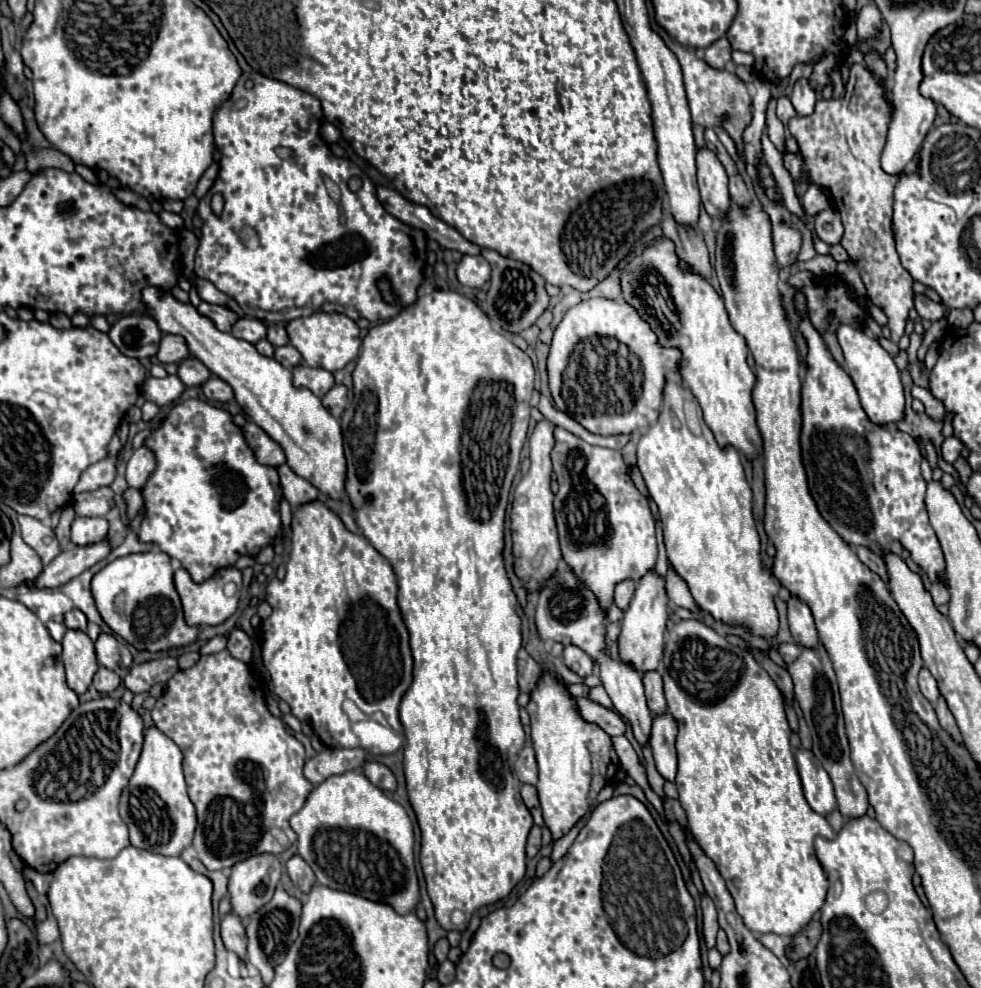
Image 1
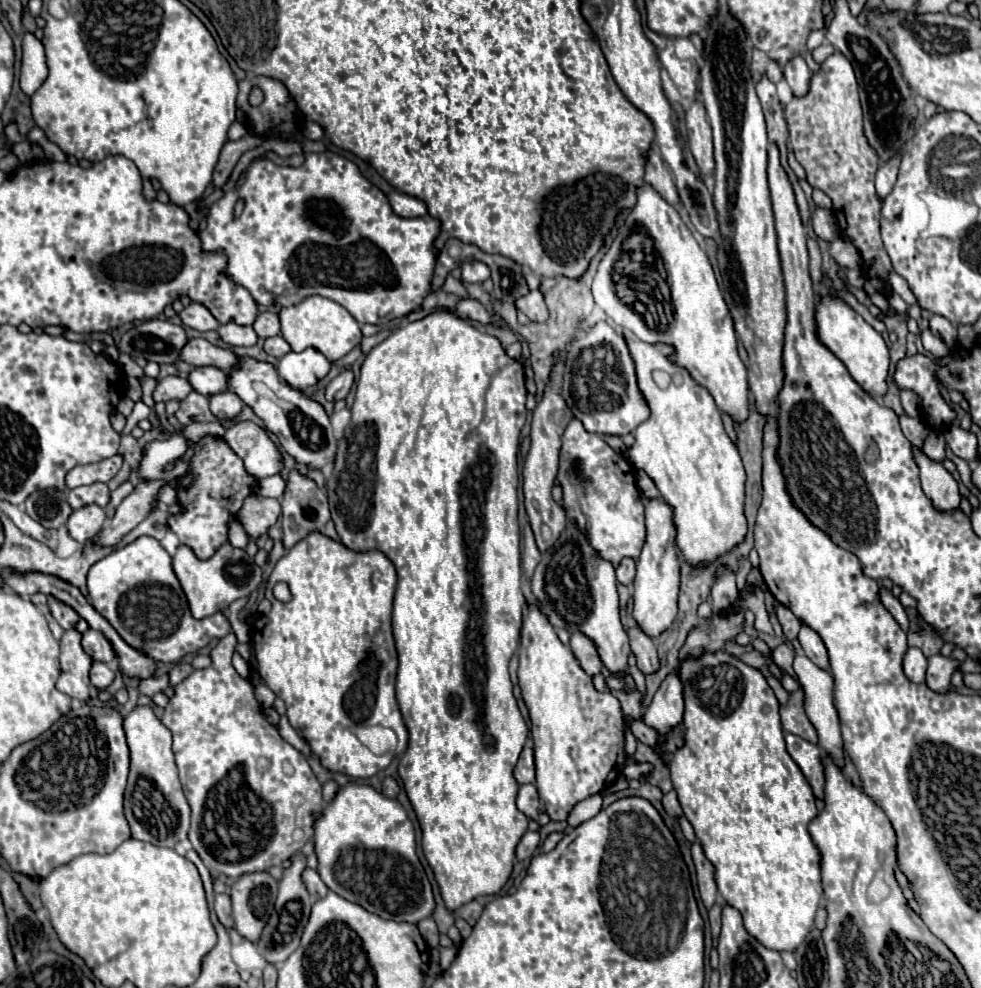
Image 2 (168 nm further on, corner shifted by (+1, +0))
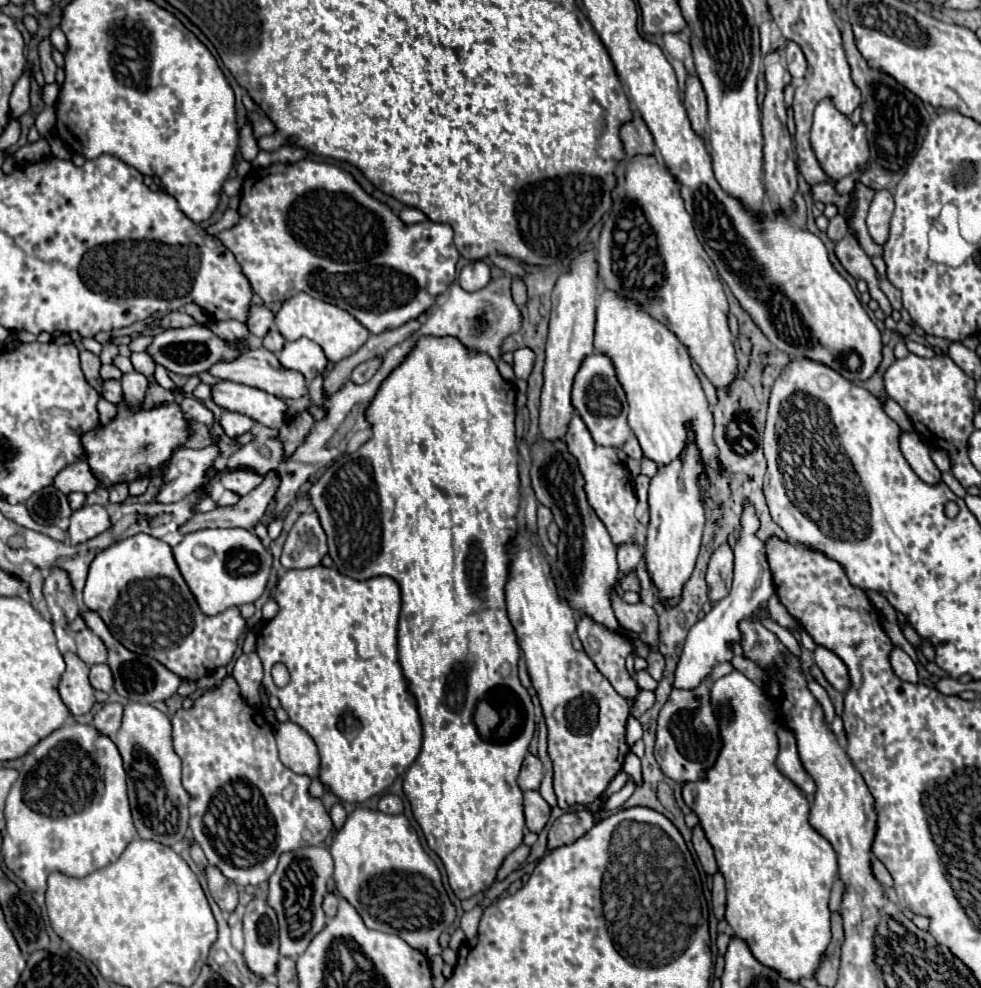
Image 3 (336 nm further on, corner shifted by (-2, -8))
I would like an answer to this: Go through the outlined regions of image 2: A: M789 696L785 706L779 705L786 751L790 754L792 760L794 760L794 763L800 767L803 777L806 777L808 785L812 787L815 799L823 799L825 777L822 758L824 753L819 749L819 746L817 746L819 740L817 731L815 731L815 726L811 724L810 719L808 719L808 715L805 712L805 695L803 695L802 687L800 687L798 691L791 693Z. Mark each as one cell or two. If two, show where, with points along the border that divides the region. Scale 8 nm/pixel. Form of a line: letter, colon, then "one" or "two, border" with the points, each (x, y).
A: two, border (783, 731), (790, 731), (816, 744)

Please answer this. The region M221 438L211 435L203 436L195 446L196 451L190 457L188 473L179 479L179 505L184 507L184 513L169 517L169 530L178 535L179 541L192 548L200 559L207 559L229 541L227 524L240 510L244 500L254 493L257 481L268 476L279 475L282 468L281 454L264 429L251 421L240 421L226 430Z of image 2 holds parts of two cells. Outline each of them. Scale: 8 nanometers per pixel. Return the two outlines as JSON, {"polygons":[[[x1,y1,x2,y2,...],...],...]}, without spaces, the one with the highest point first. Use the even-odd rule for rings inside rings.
{"polygons":[[[240,421,226,430,221,439,241,458,248,475,261,481,279,475,282,468,281,454,264,429,251,421]],[[203,436,195,448,188,473,179,479,179,505,185,511,169,517,169,530,178,535,181,544,192,548,198,558,207,559,229,541,227,524,246,497,254,493,257,480,246,473,241,458,220,437]]]}

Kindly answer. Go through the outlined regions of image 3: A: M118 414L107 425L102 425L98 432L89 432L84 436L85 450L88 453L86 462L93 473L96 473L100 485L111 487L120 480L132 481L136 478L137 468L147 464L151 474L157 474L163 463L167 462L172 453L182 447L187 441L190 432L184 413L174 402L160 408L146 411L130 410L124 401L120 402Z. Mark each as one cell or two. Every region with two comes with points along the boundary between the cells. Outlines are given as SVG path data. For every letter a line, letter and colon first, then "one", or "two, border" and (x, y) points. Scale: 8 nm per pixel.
A: one

